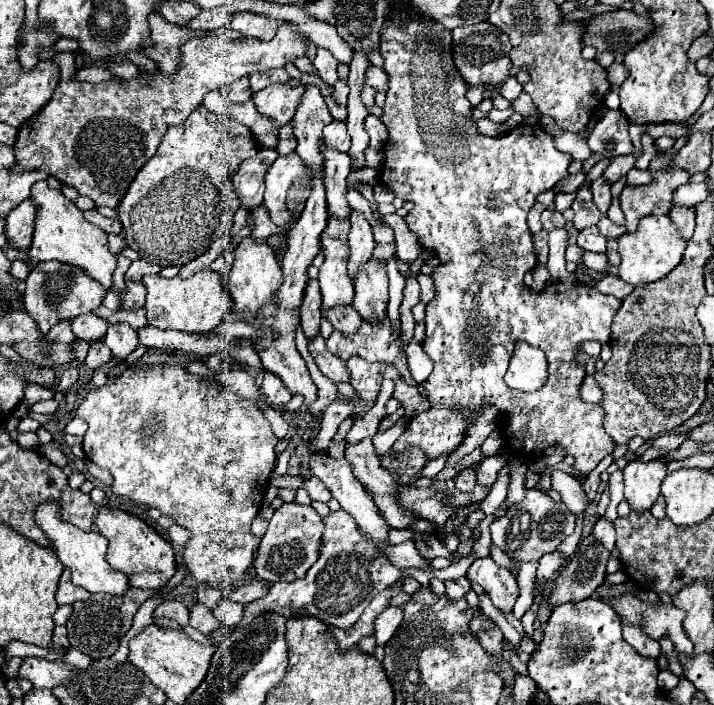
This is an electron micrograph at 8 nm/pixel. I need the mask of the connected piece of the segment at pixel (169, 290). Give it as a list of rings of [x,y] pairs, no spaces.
[[[200,270],[198,274],[182,280],[178,276],[174,278],[162,278],[162,276],[144,276],[142,284],[146,286],[146,318],[148,324],[162,330],[192,330],[192,332],[210,332],[214,330],[224,314],[232,310],[232,298],[226,292],[222,284],[222,276],[216,270]]]

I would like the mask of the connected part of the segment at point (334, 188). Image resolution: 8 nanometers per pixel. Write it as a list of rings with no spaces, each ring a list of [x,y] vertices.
[[[322,146],[326,156],[324,162],[324,184],[326,184],[326,198],[328,198],[328,214],[336,218],[348,218],[352,208],[346,200],[348,194],[348,174],[350,174],[350,156],[338,150],[330,150]]]

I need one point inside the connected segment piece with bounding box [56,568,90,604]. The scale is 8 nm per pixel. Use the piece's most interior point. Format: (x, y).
(67, 593)

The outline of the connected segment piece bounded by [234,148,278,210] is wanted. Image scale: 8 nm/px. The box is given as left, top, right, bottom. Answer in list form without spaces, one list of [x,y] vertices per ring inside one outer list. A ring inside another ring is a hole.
[[[266,148],[266,150],[258,150],[254,158],[248,158],[240,164],[238,172],[234,174],[234,190],[242,206],[248,206],[252,210],[254,206],[262,204],[264,176],[276,158],[278,158],[276,150]]]

